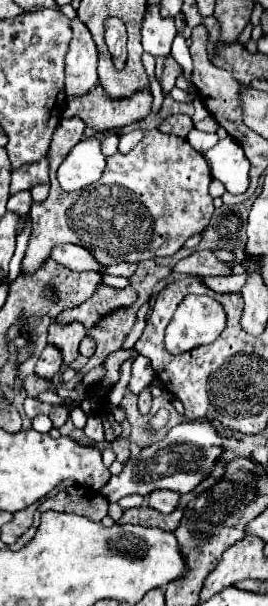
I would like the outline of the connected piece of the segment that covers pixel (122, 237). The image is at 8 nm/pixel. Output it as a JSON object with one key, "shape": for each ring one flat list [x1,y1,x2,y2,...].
{"shape":[[61,120,53,132,49,148,51,192,45,202,31,206,33,226,21,262,21,272,27,276,41,268,57,244,79,244,103,266,173,256,189,236,201,234,211,220,211,172,205,156,193,150,187,140,159,130,147,132,129,154,109,156,99,182,79,192,65,192,57,182,57,168,79,142,85,127,81,120]]}

